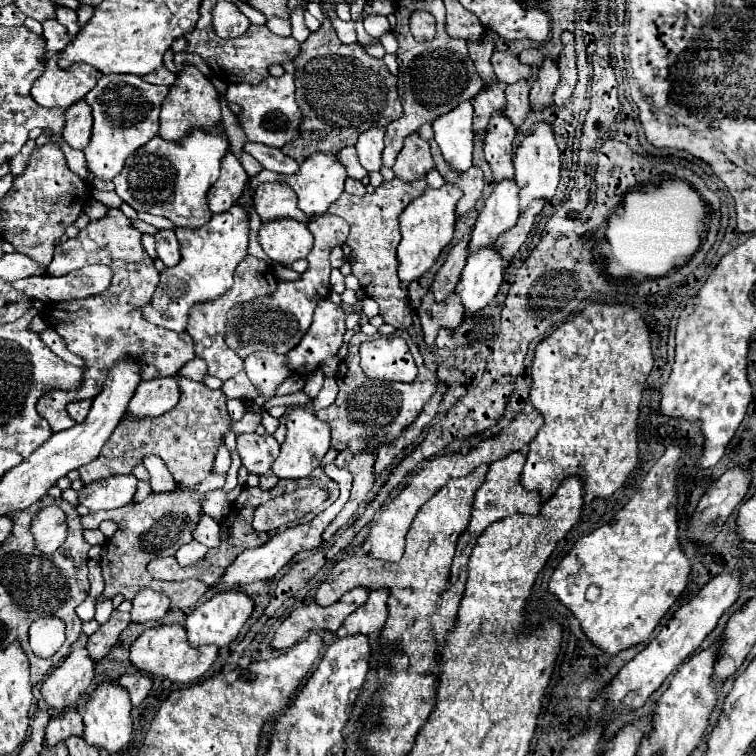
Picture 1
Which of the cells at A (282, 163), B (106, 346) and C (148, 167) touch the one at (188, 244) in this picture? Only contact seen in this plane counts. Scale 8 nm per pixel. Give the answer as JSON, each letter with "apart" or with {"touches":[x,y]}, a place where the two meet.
{"A":"apart","B":{"touches":[152,322]},"C":{"touches":[195,227]}}

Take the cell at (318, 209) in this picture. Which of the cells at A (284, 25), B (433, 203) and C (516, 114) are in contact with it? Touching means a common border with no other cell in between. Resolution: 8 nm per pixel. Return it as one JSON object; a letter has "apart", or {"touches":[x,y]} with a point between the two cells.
{"A":"apart","B":"apart","C":"apart"}

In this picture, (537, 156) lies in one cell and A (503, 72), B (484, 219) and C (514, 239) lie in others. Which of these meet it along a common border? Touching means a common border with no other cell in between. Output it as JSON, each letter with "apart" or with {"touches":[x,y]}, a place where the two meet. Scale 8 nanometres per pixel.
{"A":"apart","B":{"touches":[519,193]},"C":{"touches":[532,200]}}

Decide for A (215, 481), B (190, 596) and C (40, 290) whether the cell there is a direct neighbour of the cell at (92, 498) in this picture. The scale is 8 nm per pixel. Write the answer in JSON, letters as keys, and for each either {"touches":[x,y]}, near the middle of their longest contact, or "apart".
{"A":"apart","B":{"touches":[110,509]},"C":"apart"}

